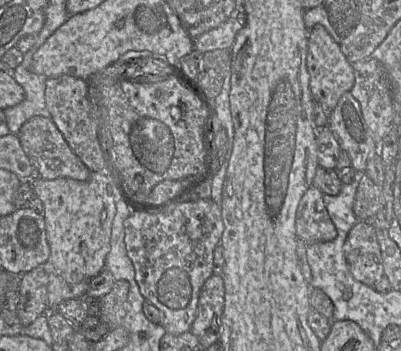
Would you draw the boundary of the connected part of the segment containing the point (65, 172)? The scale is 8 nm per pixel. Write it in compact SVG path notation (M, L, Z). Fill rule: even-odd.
M41 115L30 118L22 125L17 136L25 154L43 179L70 178L84 181L90 177L91 171L74 153L51 118Z

